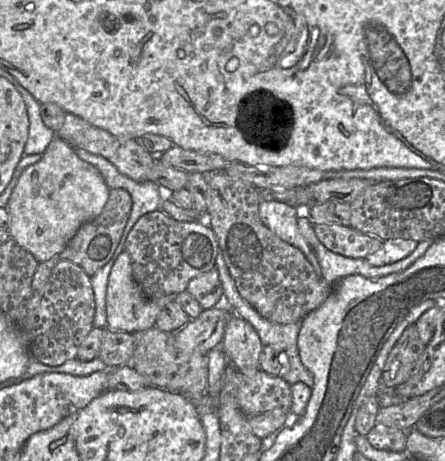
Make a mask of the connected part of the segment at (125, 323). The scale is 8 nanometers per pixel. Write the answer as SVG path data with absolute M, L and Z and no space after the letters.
M124 249L117 259L115 260L112 269L110 271L106 290L106 319L107 328L112 331L127 331L127 332L137 332L149 329L155 326L156 318L159 312L171 301L175 301L177 294L170 294L158 299L148 298L138 286L133 278L131 260L129 253Z

